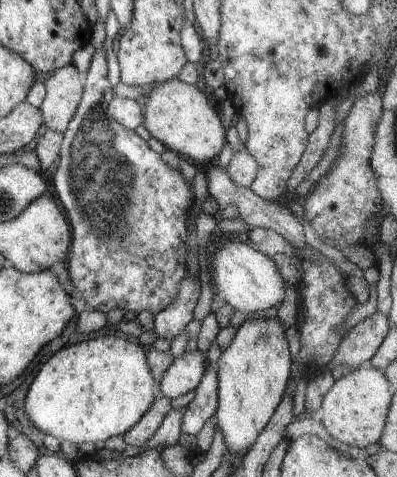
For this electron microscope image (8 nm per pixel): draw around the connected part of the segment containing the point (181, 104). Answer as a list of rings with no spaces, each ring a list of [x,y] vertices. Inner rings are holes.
[[[178,78],[157,83],[147,92],[142,111],[143,126],[167,149],[175,150],[181,158],[202,168],[217,160],[225,144],[226,133],[221,123],[221,112],[215,111],[202,89],[197,89],[196,85],[184,83]]]

